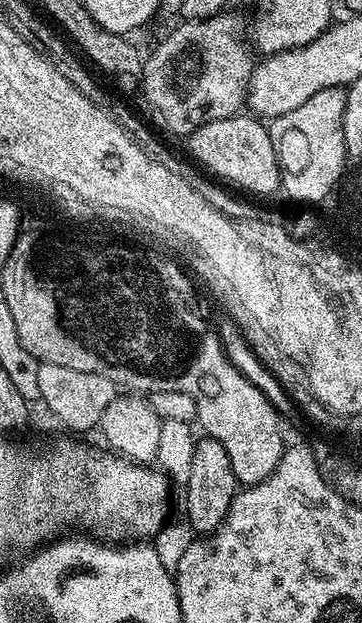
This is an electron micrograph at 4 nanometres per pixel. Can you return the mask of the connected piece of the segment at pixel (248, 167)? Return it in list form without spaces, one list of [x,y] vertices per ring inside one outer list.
[[[239,114],[208,122],[188,137],[188,144],[191,154],[203,164],[201,167],[207,173],[215,172],[219,181],[227,180],[228,183],[235,184],[246,192],[255,192],[258,196],[279,191],[280,173],[276,150],[272,150],[269,127],[261,119],[250,114]]]

